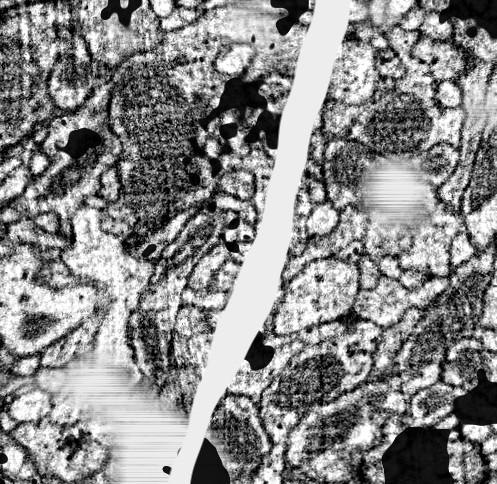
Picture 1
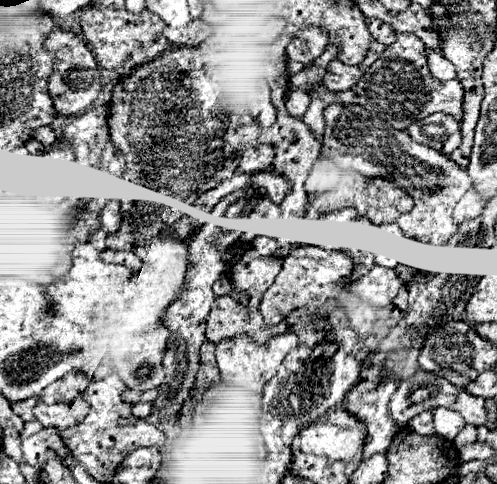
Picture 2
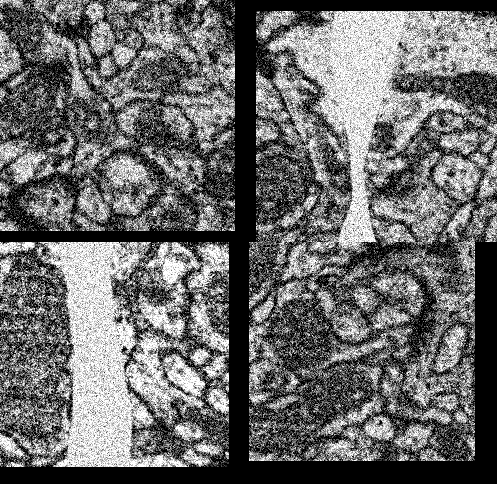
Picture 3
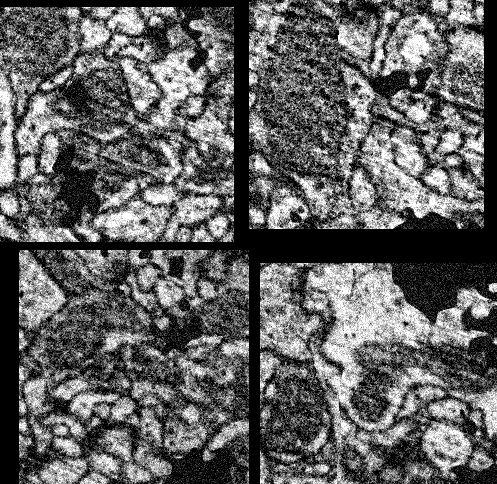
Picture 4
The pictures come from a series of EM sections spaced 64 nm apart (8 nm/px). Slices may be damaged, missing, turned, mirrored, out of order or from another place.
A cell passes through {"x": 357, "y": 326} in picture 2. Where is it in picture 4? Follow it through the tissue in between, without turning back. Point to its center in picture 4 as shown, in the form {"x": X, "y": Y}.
{"x": 147, "y": 300}

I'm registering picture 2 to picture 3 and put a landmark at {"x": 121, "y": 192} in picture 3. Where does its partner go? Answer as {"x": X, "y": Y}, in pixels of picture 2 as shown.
{"x": 338, "y": 462}

